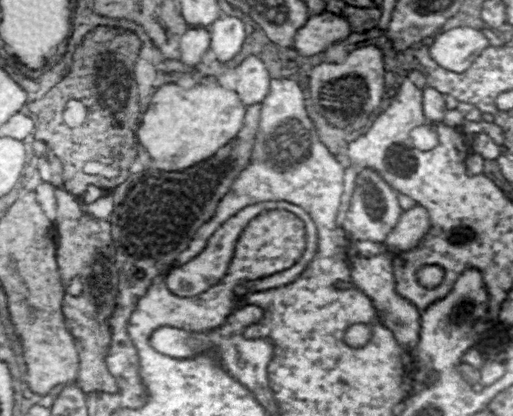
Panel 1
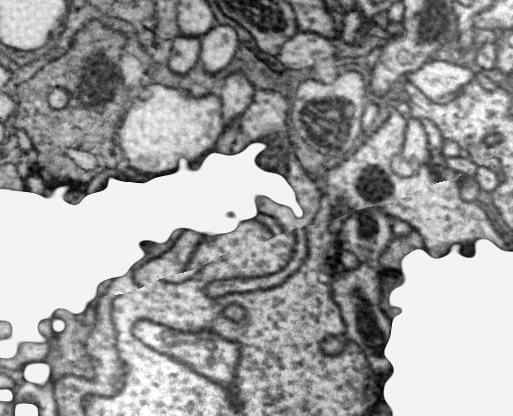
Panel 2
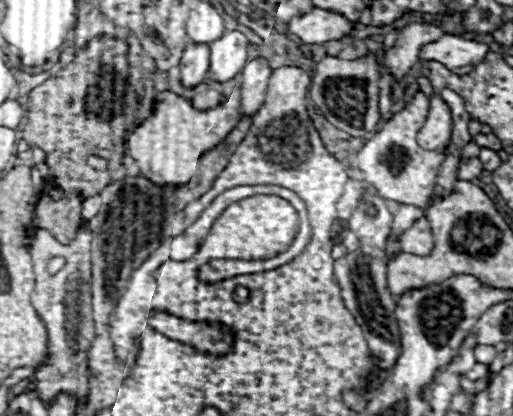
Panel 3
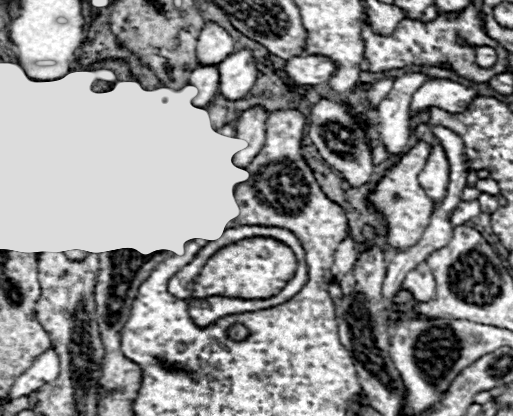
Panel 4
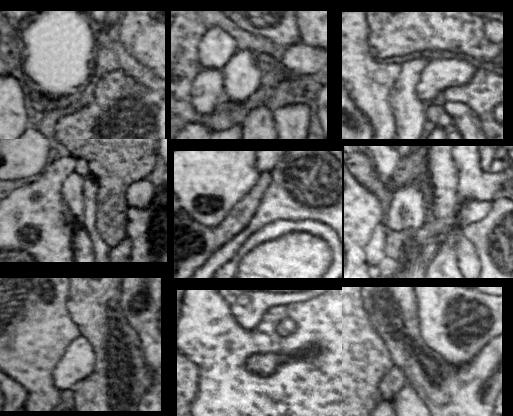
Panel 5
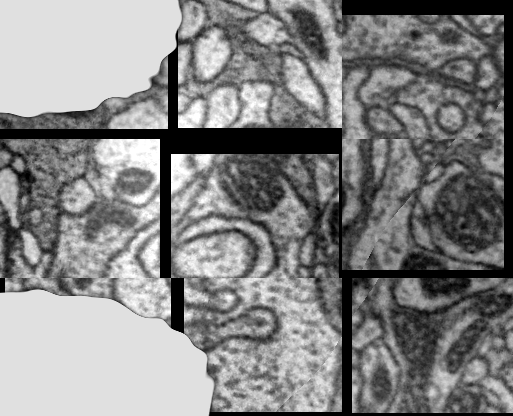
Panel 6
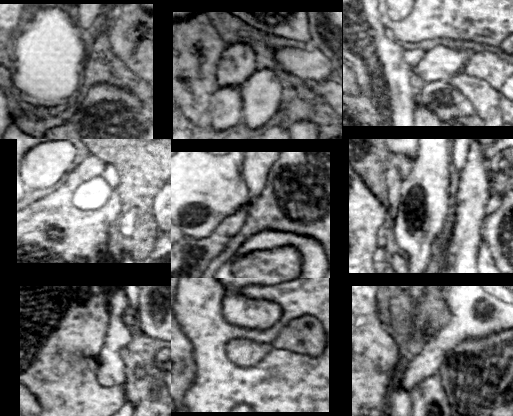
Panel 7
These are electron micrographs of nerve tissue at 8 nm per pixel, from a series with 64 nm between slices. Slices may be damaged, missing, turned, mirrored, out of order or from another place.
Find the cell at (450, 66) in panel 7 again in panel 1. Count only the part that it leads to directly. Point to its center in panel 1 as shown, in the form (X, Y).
(455, 49)

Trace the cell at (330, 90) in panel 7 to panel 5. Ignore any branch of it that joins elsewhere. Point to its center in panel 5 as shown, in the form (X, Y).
(350, 127)

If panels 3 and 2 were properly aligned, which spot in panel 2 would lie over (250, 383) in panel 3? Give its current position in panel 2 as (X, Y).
(248, 402)

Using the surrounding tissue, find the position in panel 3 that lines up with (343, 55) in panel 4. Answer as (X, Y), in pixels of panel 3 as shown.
(343, 14)

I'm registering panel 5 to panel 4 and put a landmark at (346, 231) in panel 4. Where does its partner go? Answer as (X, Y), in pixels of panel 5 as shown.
(380, 211)

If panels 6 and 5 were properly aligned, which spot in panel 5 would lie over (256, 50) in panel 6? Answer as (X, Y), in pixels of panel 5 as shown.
(286, 81)

